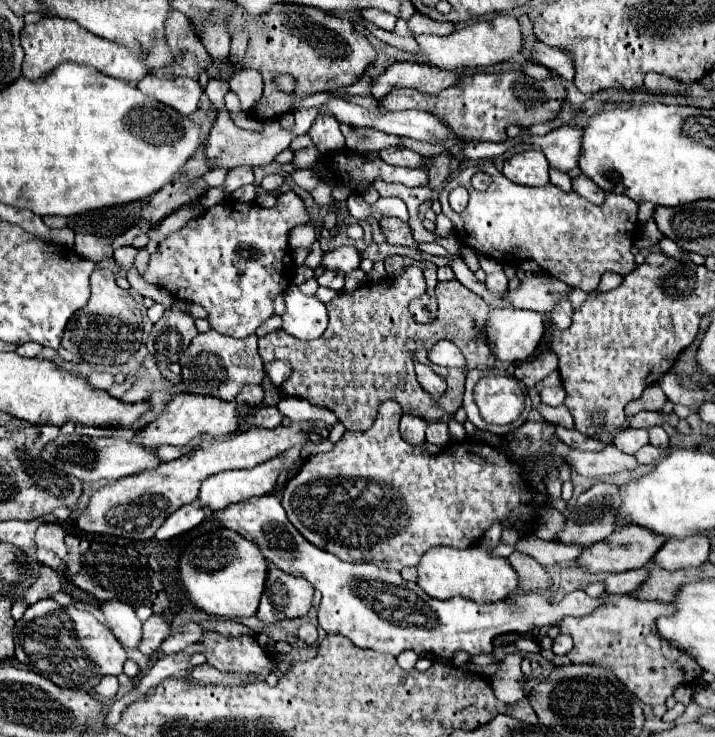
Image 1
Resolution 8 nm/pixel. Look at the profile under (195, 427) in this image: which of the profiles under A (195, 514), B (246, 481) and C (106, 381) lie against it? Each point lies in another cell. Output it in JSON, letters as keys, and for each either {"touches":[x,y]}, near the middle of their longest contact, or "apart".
{"A":"apart","B":"apart","C":"apart"}

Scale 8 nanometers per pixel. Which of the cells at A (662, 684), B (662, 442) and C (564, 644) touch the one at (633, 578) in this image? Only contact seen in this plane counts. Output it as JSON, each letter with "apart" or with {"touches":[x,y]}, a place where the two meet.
{"A":{"touches":[620,594]},"B":"apart","C":"apart"}

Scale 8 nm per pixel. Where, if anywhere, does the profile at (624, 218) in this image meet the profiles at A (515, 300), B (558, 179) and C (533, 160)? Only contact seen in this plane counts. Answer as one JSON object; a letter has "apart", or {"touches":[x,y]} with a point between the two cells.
{"A":{"touches":[557,278]},"B":{"touches":[560,187]},"C":{"touches":[520,183]}}

